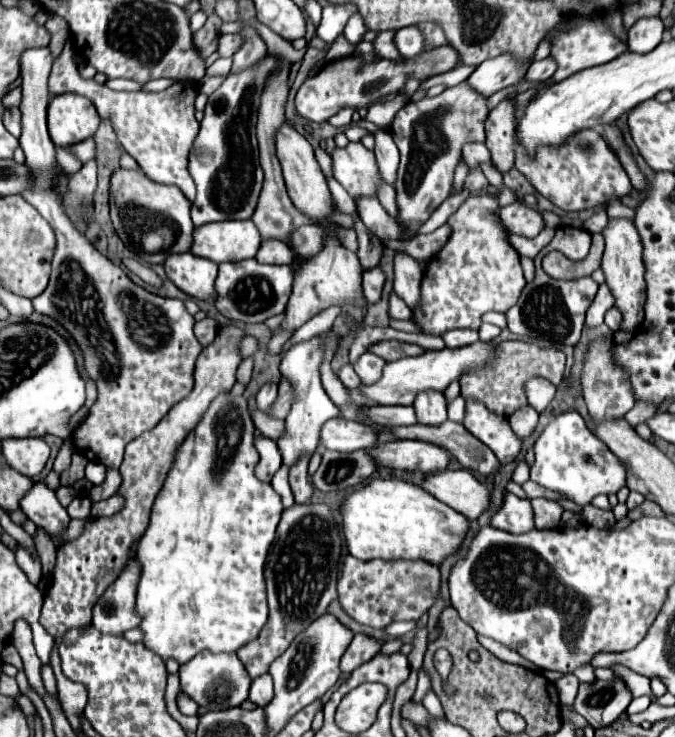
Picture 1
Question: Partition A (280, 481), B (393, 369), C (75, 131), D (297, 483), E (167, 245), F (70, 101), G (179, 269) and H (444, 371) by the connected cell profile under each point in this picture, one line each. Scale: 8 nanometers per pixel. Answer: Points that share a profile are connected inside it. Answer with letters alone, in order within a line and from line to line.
A
B H
C F
D
E
G

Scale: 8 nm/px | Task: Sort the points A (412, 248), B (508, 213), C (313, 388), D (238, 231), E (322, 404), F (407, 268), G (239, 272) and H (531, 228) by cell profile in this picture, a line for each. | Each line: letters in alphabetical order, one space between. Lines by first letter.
A
B H
C E
D
F
G

